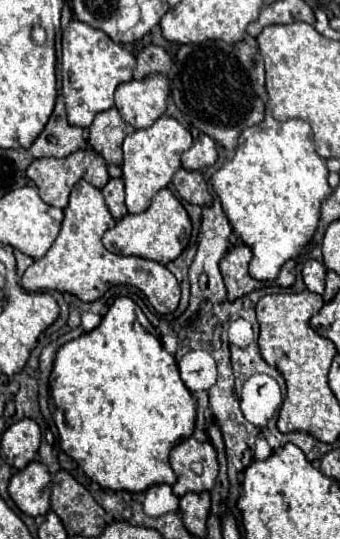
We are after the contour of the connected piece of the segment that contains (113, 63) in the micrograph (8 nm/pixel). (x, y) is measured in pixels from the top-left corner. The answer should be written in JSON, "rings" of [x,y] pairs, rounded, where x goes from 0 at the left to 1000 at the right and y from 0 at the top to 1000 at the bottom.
{"rings":[[[215,37],[185,59],[185,111],[179,111],[185,178],[191,178],[203,230],[256,237],[268,234],[285,208],[332,200],[338,163],[385,148],[391,126],[397,126],[397,104],[385,96],[338,82],[303,56]]]}

